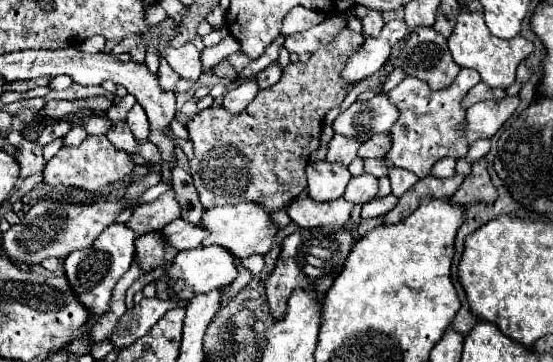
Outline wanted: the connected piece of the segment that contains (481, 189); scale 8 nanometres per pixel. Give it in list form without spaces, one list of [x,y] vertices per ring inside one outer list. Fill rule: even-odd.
[[[484,159],[476,161],[472,165],[472,173],[464,179],[464,183],[460,185],[460,189],[454,193],[454,197],[450,199],[452,205],[470,205],[470,203],[490,203],[492,199],[496,199],[496,189],[490,181],[490,175],[486,171],[486,163]]]

